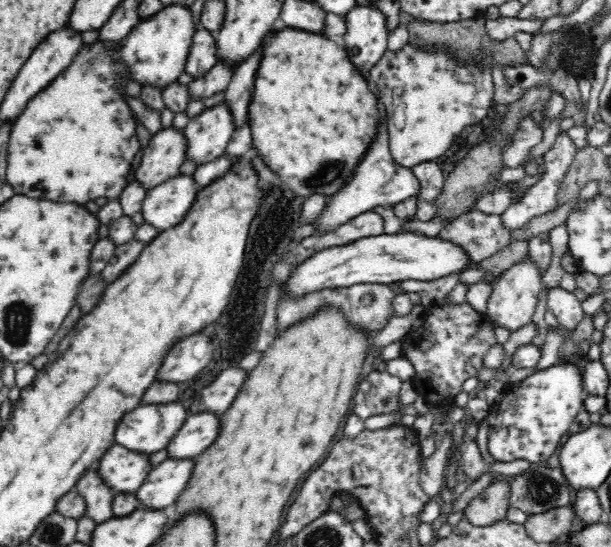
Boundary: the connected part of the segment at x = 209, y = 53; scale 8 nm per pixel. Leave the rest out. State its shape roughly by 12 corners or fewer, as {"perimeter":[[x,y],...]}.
{"perimeter":[[215,34],[193,35],[184,72],[201,79],[216,64]]}

